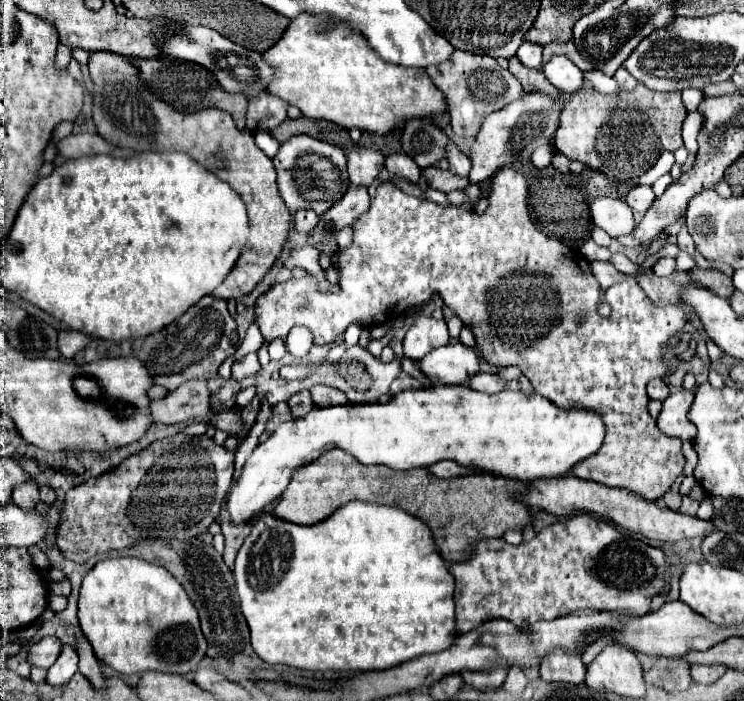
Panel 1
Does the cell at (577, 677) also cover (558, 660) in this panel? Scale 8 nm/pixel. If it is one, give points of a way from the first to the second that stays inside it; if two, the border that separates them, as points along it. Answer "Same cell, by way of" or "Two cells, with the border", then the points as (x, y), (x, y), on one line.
Same cell, by way of (577, 673)

